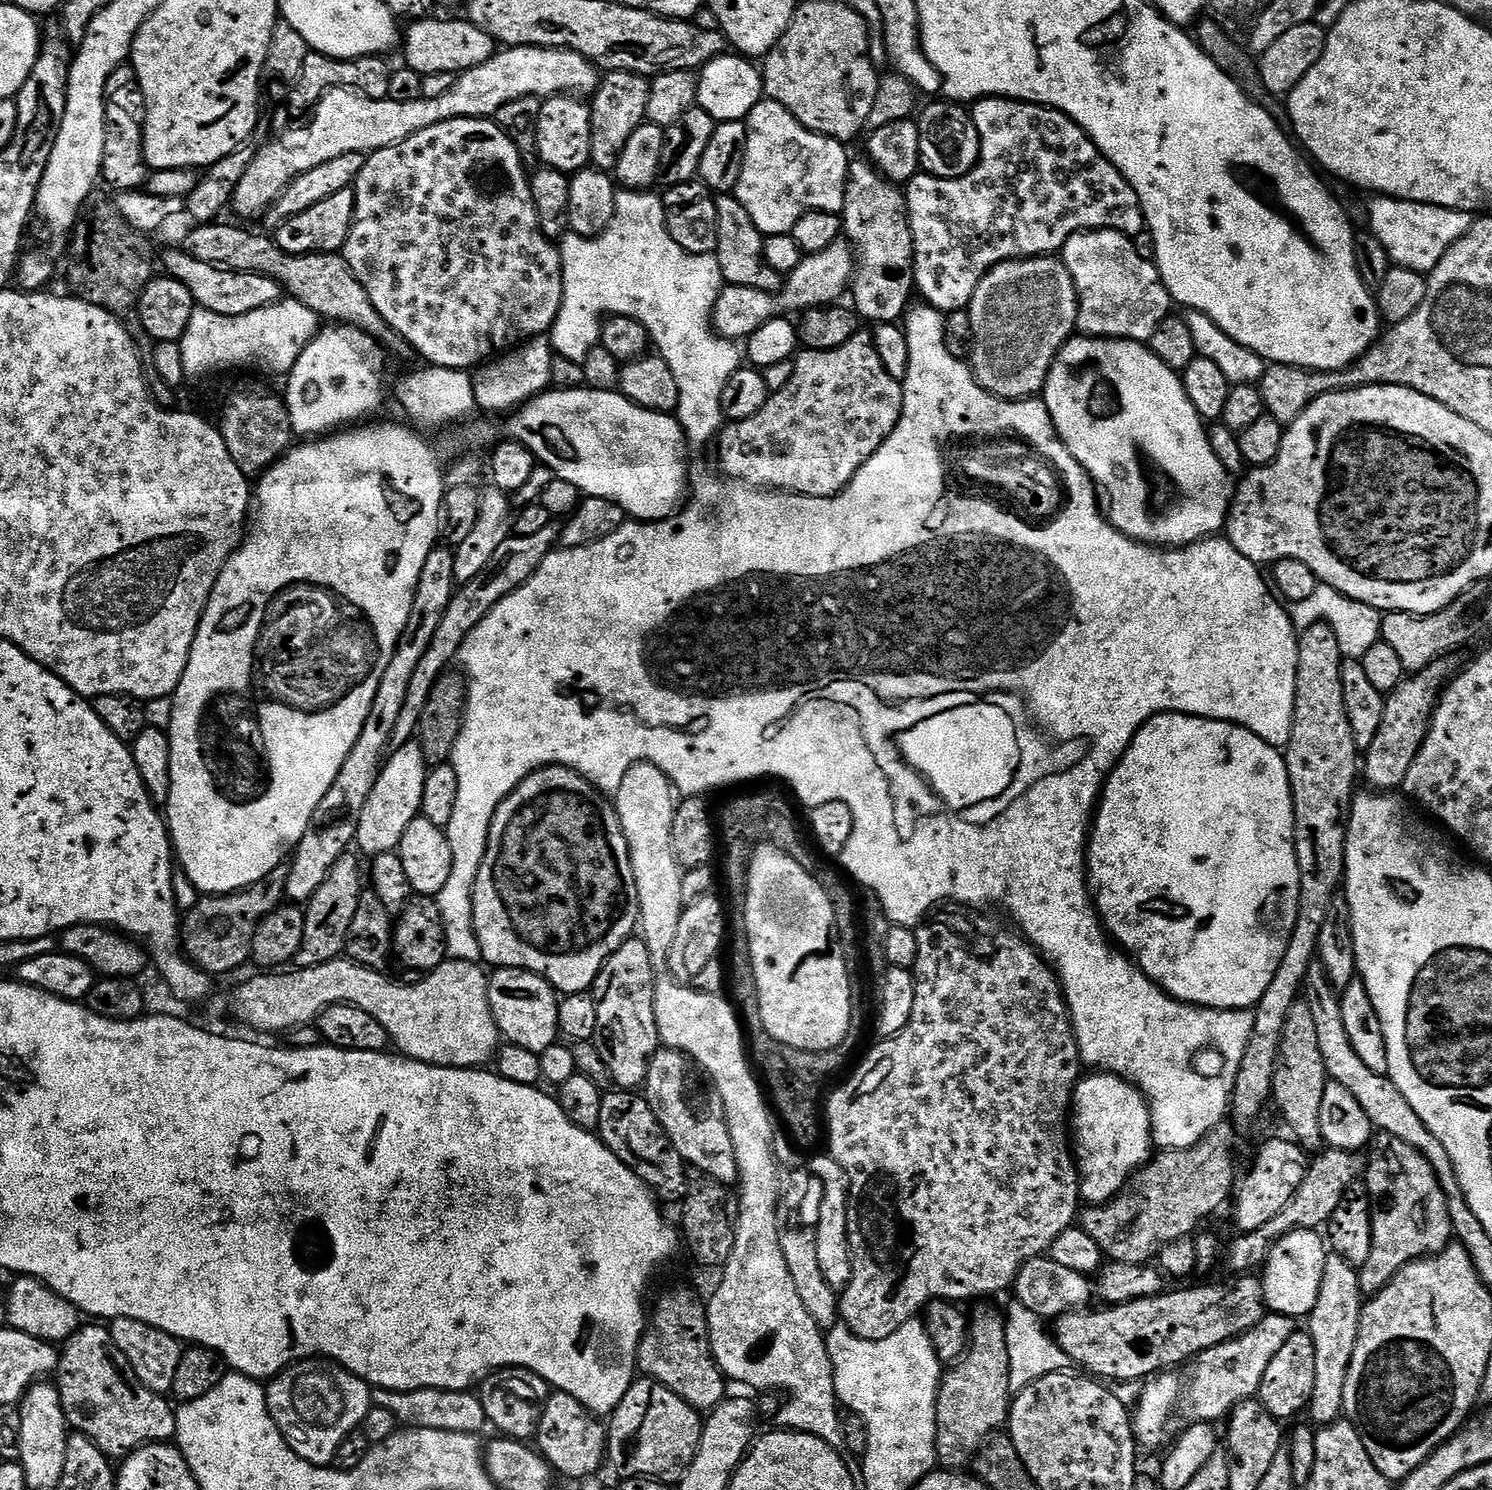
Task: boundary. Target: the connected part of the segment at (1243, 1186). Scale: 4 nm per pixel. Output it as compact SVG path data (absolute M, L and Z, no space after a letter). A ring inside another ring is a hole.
M1295 1139L1268 1140L1260 1148L1248 1177L1239 1181L1234 1192L1234 1199L1231 1201L1230 1209L1236 1215L1236 1224L1240 1227L1241 1233L1253 1232L1270 1218L1282 1214L1282 1206L1294 1198L1294 1190L1302 1186L1302 1178L1306 1174L1310 1160L1303 1148L1296 1143ZM1244 1180L1244 1181L1243 1181ZM1236 1200L1236 1201L1235 1201Z

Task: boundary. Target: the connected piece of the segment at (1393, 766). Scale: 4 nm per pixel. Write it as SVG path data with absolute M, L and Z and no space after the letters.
M1445 658L1435 660L1421 672L1409 675L1392 692L1387 693L1382 714L1382 726L1374 742L1362 752L1362 776L1368 779L1367 787L1380 794L1392 794L1403 789L1404 779L1414 764L1414 758L1422 746L1432 725L1432 713L1436 711L1442 689L1454 675L1453 661Z

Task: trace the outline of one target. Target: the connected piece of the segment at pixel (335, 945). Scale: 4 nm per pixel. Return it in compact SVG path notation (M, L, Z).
M345 854L342 858L338 858L338 862L334 862L334 868L330 870L330 874L326 874L326 880L322 882L322 886L318 886L318 890L306 905L304 944L300 948L298 957L301 965L325 964L337 959L345 951L350 922L354 922L354 910L358 910L362 891L362 885L360 885L361 857L352 855Z

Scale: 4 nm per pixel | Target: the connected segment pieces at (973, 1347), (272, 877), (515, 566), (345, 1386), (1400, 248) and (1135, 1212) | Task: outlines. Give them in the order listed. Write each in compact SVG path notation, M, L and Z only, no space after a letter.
M996 1312L971 1313L968 1325L968 1351L941 1375L936 1395L936 1459L944 1470L964 1470L975 1461L976 1452L989 1436L1008 1423L1014 1389L1010 1386L1010 1350L1007 1348L1005 1317Z
M279 864L262 882L229 896L204 896L182 920L182 948L189 960L202 972L232 972L252 959L256 932L270 913L285 903L288 864Z
M548 526L529 536L505 535L501 539L498 550L494 550L486 566L482 566L482 571L474 574L470 582L459 585L453 591L450 606L446 606L446 614L442 614L442 622L438 622L438 630L434 630L434 639L430 641L426 654L422 654L414 674L410 677L406 702L403 703L402 710L398 714L398 724L394 726L391 742L393 749L406 746L415 737L416 728L422 718L422 710L426 710L426 698L430 698L430 690L434 690L436 679L443 676L451 665L448 663L451 660L453 663L457 659L460 647L466 642L470 630L474 630L474 626L478 626L478 622L482 622L482 618L486 618L486 614L490 614L490 610L494 610L494 606L502 602L502 598L506 598L511 592L518 590L518 586L525 584L536 573L540 563L546 559L549 552L553 551L553 548L554 532L553 529L551 532L551 527Z
M327 1358L298 1360L278 1376L272 1377L266 1388L268 1413L274 1418L277 1428L291 1444L294 1454L311 1464L328 1466L336 1459L336 1451L349 1434L363 1425L366 1414L373 1408L373 1389L365 1380L346 1371L341 1364L333 1364Z
M1377 195L1373 204L1369 203L1366 208L1367 227L1382 242L1389 261L1397 268L1409 268L1415 272L1429 273L1442 262L1446 250L1458 242L1472 229L1474 216L1471 212L1456 212L1452 208L1439 208L1433 204L1416 204L1412 200L1398 200L1395 196Z
M1221 1122L1211 1128L1192 1148L1157 1151L1152 1159L1133 1175L1124 1191L1114 1199L1106 1204L1085 1207L1078 1216L1079 1227L1083 1228L1090 1238L1094 1238L1094 1242L1098 1242L1109 1261L1117 1260L1127 1264L1149 1263L1159 1253L1160 1248L1166 1246L1166 1242L1192 1236L1201 1227L1200 1220L1206 1219L1211 1212L1218 1211L1224 1203L1224 1207L1229 1203L1238 1180L1236 1135L1237 1129L1231 1123Z

